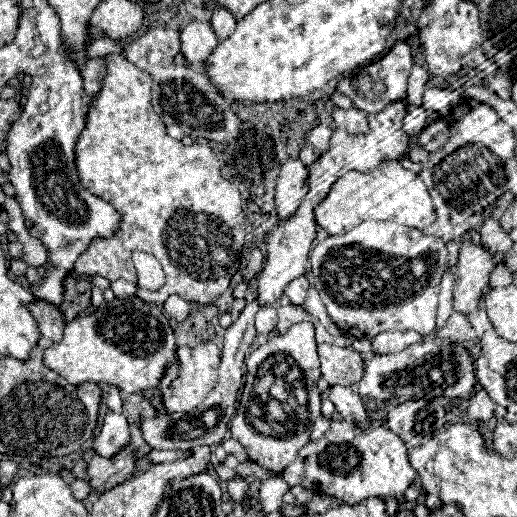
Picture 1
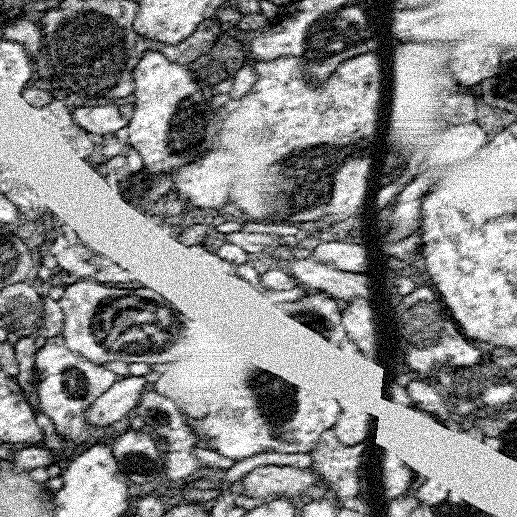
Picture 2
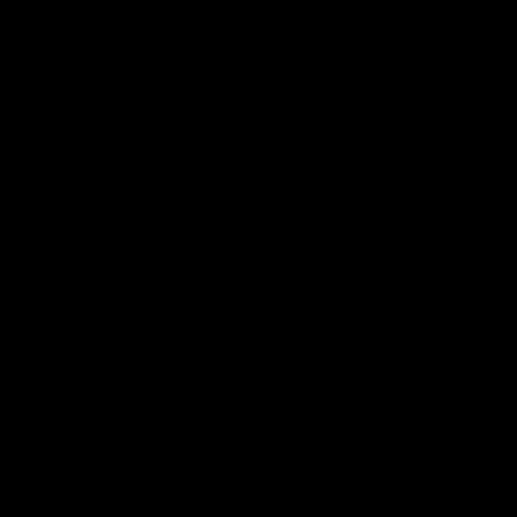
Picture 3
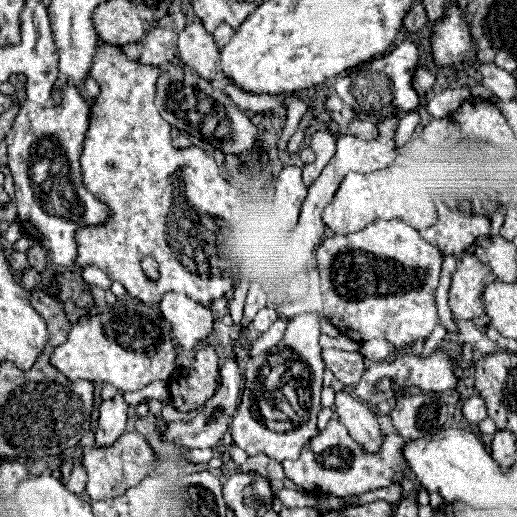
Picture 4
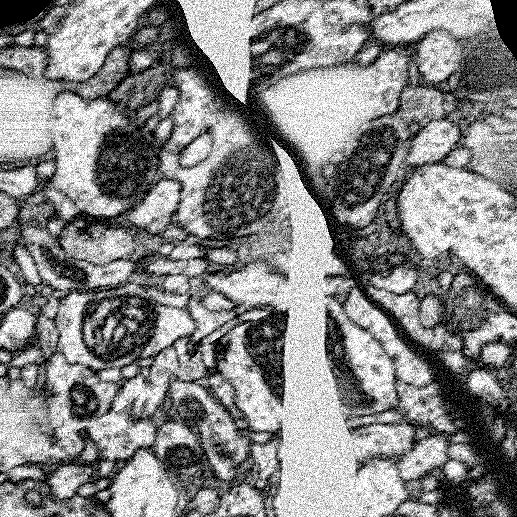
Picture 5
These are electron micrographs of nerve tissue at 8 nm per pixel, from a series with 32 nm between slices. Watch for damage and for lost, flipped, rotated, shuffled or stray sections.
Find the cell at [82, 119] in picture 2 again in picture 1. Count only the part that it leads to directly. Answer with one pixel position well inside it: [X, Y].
[115, 434]

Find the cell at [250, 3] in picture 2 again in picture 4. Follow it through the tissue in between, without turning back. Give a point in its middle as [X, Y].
[19, 261]

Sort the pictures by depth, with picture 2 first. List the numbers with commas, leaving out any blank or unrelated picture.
2, 4, 5, 1

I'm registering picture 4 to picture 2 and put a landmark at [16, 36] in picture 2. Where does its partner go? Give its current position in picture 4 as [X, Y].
[13, 485]

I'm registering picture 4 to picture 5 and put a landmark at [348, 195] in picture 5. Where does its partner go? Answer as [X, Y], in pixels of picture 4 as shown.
[216, 131]

